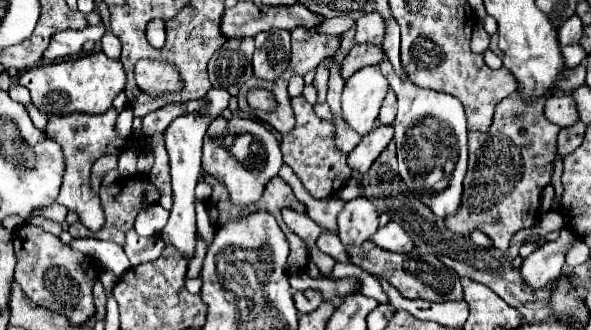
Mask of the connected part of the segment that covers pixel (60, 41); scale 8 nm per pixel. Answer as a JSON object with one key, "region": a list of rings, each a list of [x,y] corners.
{"region":[[[104,25],[86,27],[86,29],[80,29],[80,31],[72,31],[72,29],[58,31],[50,39],[50,43],[44,51],[44,59],[56,61],[56,59],[62,59],[62,57],[68,57],[68,55],[76,55],[76,53],[82,51],[82,45],[86,41],[100,41],[102,35],[104,35]]]}

